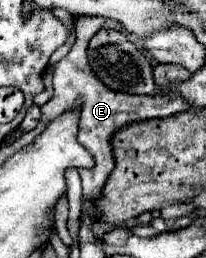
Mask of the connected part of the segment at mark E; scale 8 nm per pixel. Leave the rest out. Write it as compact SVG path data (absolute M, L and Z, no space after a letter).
M81 18L75 24L75 42L69 50L69 54L65 58L61 58L55 68L53 68L53 88L55 88L55 96L41 106L43 116L47 116L49 122L53 122L61 112L73 110L75 104L81 100L81 108L79 108L79 134L77 140L83 148L87 148L95 160L93 168L79 168L81 180L83 180L83 198L85 200L93 200L101 194L101 188L109 176L109 172L113 170L113 152L109 148L109 136L113 136L113 132L117 132L119 128L123 128L125 124L131 122L139 122L139 120L149 120L149 118L167 118L173 114L179 114L183 110L189 108L189 104L183 104L185 100L181 100L179 96L169 96L169 94L155 94L155 96L133 96L133 94L123 94L123 92L115 92L105 88L105 84L101 84L95 76L93 70L89 68L87 62L87 44L91 40L91 36L103 26L105 20L101 18Z

